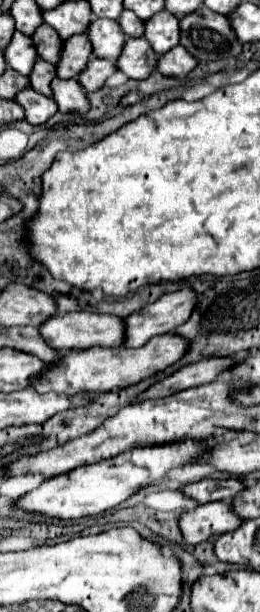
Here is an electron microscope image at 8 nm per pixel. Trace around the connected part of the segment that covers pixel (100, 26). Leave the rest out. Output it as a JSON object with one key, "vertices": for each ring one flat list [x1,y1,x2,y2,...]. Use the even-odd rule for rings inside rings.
{"vertices":[[94,19,86,35,92,45,92,53,96,57,110,59,110,61,114,61,120,55,122,45,126,41,126,35,122,33,118,21,112,19]]}

